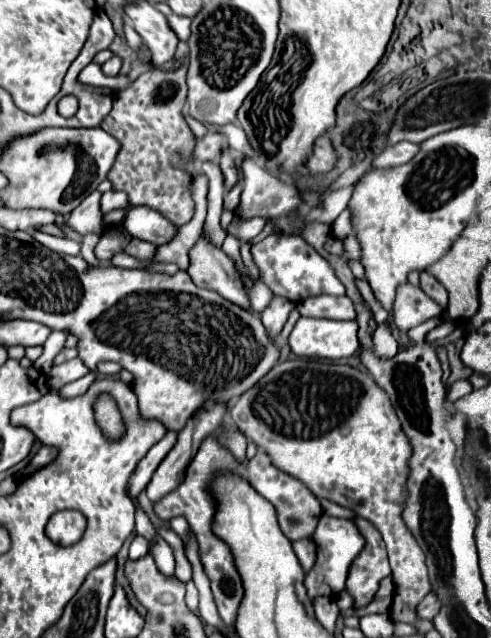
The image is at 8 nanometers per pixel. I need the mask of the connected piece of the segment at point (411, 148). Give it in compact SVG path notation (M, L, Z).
M398 142L392 148L386 148L374 162L372 168L388 168L388 166L398 166L398 164L406 164L414 158L414 154L420 150L418 144L410 144L410 142Z

